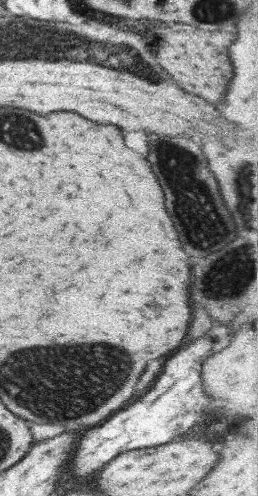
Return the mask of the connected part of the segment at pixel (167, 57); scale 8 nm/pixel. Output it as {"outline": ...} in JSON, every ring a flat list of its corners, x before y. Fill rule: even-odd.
{"outline":[[170,24,162,27,161,34,157,33,158,38,152,44,156,62,164,72,174,78,174,82,206,102,218,102,224,96,224,88,228,80,232,78,232,68,230,60,226,54,226,46,234,40,234,34,228,32,204,32,198,28,192,28,188,24]]}

